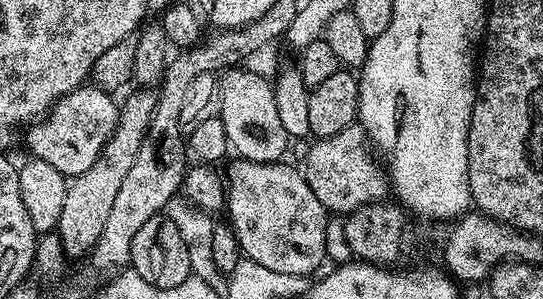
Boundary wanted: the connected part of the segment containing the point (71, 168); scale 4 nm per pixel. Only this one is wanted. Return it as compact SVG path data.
M94 83L81 85L79 89L73 89L68 95L64 95L52 106L50 112L45 117L34 122L24 133L24 145L30 148L31 158L39 157L44 159L44 163L52 163L56 171L63 173L68 179L79 177L102 153L102 149L108 143L114 128L118 126L119 102L113 101L114 97L104 89Z

